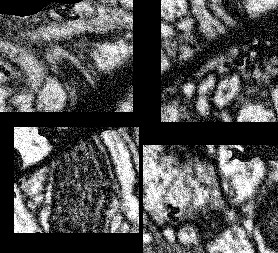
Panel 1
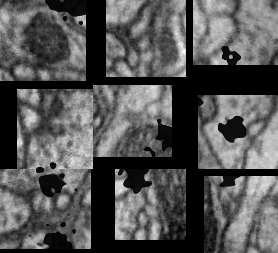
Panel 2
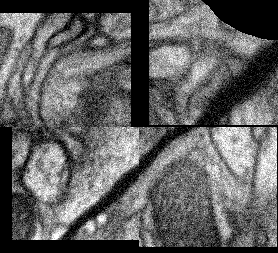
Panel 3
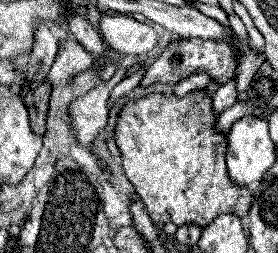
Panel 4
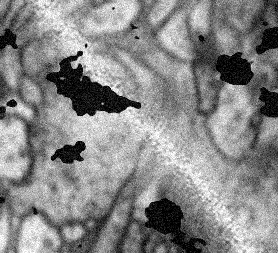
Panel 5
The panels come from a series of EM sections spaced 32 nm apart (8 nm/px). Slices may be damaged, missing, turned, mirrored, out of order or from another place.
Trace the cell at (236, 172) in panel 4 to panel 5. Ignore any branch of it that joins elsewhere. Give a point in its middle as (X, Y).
(7, 150)

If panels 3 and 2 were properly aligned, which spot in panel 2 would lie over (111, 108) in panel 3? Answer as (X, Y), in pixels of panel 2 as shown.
(65, 46)

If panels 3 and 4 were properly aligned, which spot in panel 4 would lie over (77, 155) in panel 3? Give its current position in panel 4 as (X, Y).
(217, 136)

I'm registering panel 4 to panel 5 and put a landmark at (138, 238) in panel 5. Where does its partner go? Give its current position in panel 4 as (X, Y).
(123, 244)

